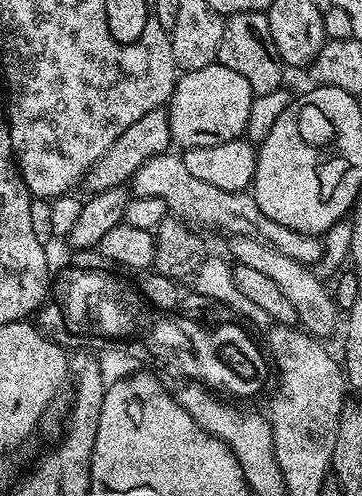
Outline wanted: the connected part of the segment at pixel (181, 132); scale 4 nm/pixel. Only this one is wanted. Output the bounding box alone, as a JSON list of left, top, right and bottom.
[167,63,255,150]

